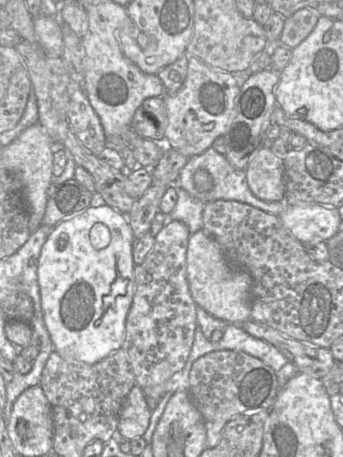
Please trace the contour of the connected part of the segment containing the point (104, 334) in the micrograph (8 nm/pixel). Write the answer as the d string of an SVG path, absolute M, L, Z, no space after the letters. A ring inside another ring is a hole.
M104 203L89 206L80 214L63 219L54 226L43 244L38 260L37 276L44 323L54 350L66 360L94 364L121 349L125 337L125 324L135 294L132 248L135 237L130 223L111 206ZM95 223L103 223L110 230L110 243L103 249L95 249L90 242L90 230ZM118 277L127 280L123 295L108 296L112 283Z

